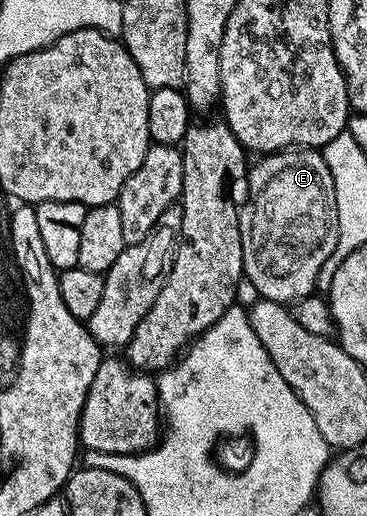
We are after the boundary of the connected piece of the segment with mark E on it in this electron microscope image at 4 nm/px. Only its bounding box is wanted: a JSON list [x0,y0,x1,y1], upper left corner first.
[238,148,338,304]

